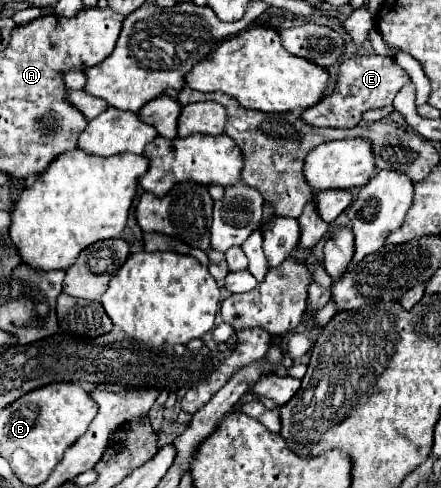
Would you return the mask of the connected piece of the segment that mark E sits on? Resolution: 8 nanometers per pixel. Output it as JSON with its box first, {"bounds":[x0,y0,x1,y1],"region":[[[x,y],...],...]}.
{"bounds":[302,56,410,128],"region":[[[354,56],[340,64],[338,86],[332,94],[328,94],[322,102],[302,112],[302,120],[308,126],[322,128],[354,128],[360,124],[362,114],[370,108],[386,108],[392,106],[394,94],[410,82],[408,72],[396,62],[392,56]]]}

